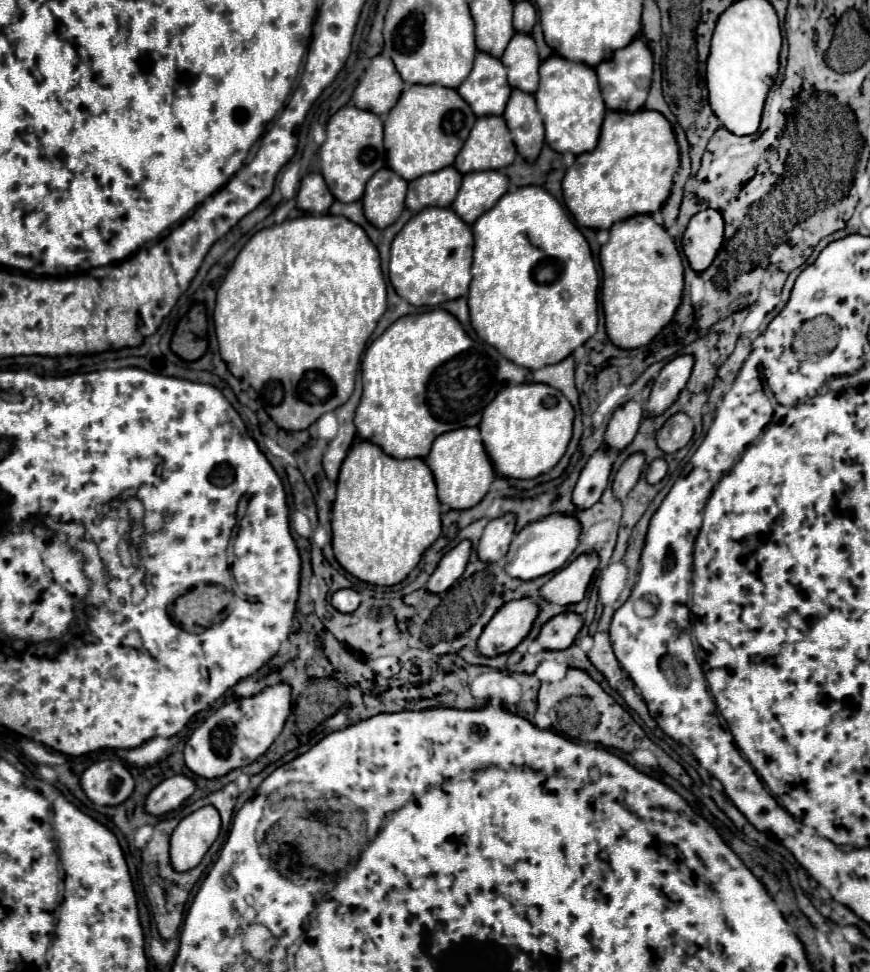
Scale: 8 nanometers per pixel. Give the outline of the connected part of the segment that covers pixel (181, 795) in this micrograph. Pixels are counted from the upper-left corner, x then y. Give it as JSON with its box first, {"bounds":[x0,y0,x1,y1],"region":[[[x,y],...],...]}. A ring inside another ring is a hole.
{"bounds":[145,775,195,817],"region":[[[175,775],[171,779],[165,779],[147,795],[145,811],[155,817],[175,811],[187,797],[193,795],[193,791],[195,783],[185,775]]]}

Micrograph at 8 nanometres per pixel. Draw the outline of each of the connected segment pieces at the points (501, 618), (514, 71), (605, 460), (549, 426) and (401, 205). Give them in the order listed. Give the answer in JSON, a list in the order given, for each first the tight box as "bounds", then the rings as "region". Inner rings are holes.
[{"bounds":[477,601,537,657],"region":[[[509,601],[495,615],[493,621],[483,629],[477,651],[483,657],[497,657],[501,653],[509,653],[515,649],[529,633],[533,621],[537,617],[537,605],[533,601]]]},{"bounds":[501,33,541,95],"region":[[[515,33],[501,57],[501,63],[507,69],[507,79],[513,89],[531,95],[537,91],[541,61],[539,61],[537,45],[531,35]]]},{"bounds":[573,449,613,509],"region":[[[599,449],[589,459],[589,463],[581,471],[575,491],[573,491],[573,505],[577,509],[589,509],[591,505],[595,505],[601,499],[601,495],[609,483],[611,465],[613,465],[613,457],[609,457],[609,453],[605,453],[603,449]]]},{"bounds":[479,385,573,479],"region":[[[507,385],[485,407],[479,431],[497,475],[533,479],[549,473],[563,457],[573,435],[573,407],[563,393],[549,385]]]},{"bounds":[361,167,405,229],"region":[[[389,167],[379,169],[371,177],[371,183],[367,183],[365,195],[361,199],[367,221],[377,229],[393,225],[405,209],[405,193],[405,179],[397,177],[397,173],[393,173]]]}]

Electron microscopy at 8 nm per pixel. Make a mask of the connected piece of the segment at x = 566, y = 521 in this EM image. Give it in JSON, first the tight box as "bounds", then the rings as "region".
{"bounds":[505,513,579,579],"region":[[[553,513],[541,521],[535,521],[531,525],[527,525],[525,529],[521,529],[511,547],[509,547],[509,553],[505,557],[505,571],[507,575],[515,577],[515,579],[535,579],[535,577],[541,577],[545,573],[551,573],[551,571],[557,571],[565,565],[565,561],[569,559],[569,555],[575,551],[577,547],[577,537],[579,537],[579,525],[577,525],[577,519],[575,517],[569,517],[569,515],[561,515],[561,513]]]}

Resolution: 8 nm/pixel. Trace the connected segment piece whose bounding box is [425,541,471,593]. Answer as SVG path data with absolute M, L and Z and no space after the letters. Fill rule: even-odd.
M463 541L455 549L451 549L441 559L435 573L429 577L425 589L429 593L443 593L445 589L449 589L461 577L461 573L465 571L465 565L469 561L469 553L471 553L471 543L469 541Z

